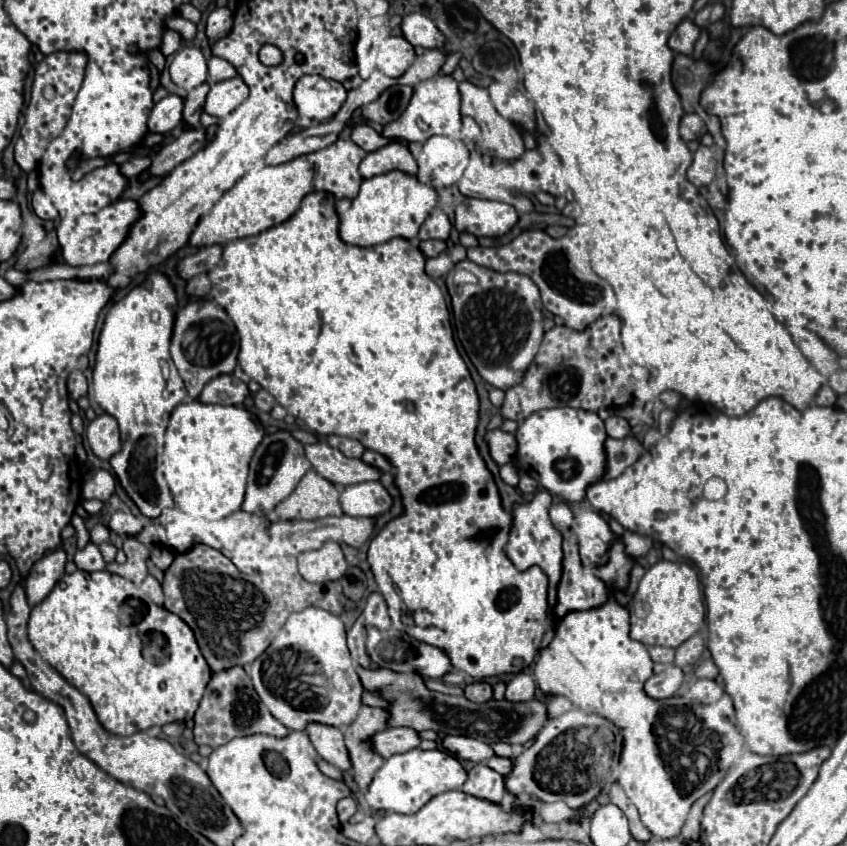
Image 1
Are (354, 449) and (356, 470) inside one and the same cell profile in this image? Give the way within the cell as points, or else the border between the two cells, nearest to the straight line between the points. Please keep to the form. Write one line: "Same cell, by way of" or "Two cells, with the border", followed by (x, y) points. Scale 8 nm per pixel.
Two cells, with the border (324, 439), (332, 448), (340, 450), (344, 456), (348, 458), (361, 458)

